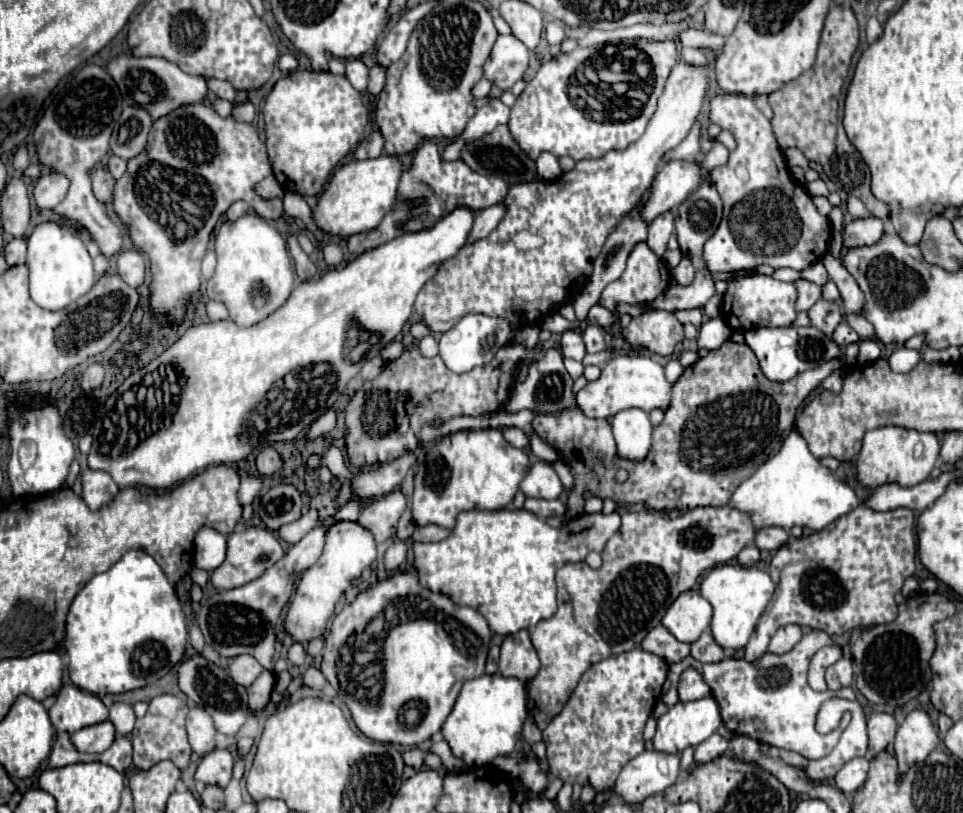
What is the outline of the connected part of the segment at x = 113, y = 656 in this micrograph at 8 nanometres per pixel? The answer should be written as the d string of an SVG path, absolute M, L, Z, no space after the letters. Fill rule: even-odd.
M131 550L107 572L93 576L71 604L65 638L69 676L75 686L97 696L149 686L183 660L187 636L175 588L149 554Z

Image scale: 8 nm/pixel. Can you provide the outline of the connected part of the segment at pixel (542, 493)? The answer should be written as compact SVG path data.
M539 460L529 468L527 476L519 484L519 490L531 498L553 500L553 498L559 498L563 484L561 484L559 476L555 474L553 466L549 462Z

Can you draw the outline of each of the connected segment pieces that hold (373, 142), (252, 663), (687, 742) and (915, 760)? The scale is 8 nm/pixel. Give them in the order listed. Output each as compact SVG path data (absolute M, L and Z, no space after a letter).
M375 130L375 132L371 132L361 144L359 144L359 148L355 150L355 158L357 160L365 160L365 158L377 158L377 156L381 156L381 152L383 152L383 146L385 146L385 140L383 140L383 134L379 132L379 130Z
M237 656L229 664L231 678L241 686L251 686L253 680L263 672L263 666L253 656Z
M713 696L701 698L701 700L693 700L693 702L677 702L675 706L671 706L659 720L657 720L657 734L653 738L653 746L659 752L667 752L667 754L679 754L683 752L687 746L699 746L703 740L707 740L719 726L723 724L721 714L719 714L719 706L715 704Z
M913 710L907 714L905 722L897 728L895 736L895 758L899 770L907 772L911 766L923 762L931 750L939 744L933 722L925 710Z

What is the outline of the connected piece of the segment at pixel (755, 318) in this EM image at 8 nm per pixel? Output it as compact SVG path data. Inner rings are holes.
M745 276L729 282L729 288L723 298L721 318L731 330L751 330L751 328L777 328L777 326L793 326L795 312L795 284L779 282L771 276Z

